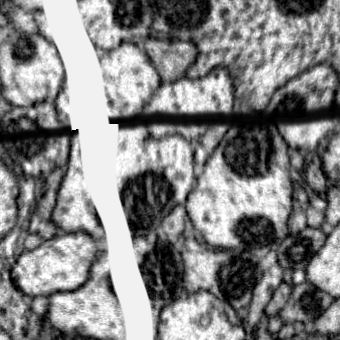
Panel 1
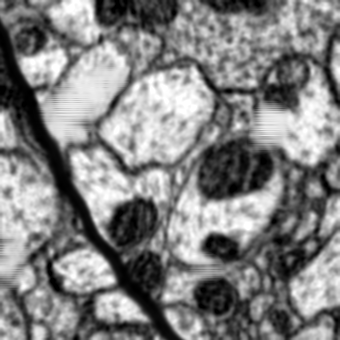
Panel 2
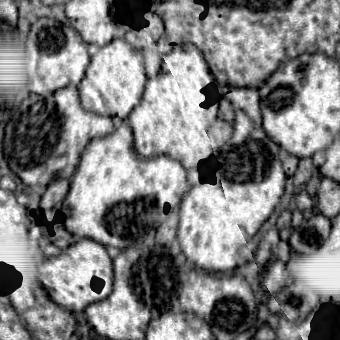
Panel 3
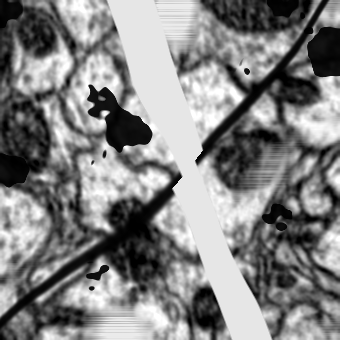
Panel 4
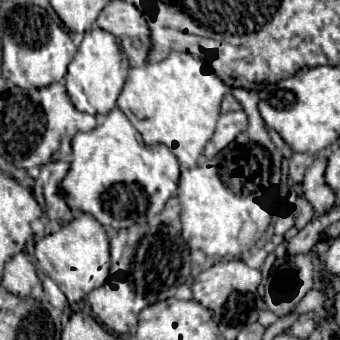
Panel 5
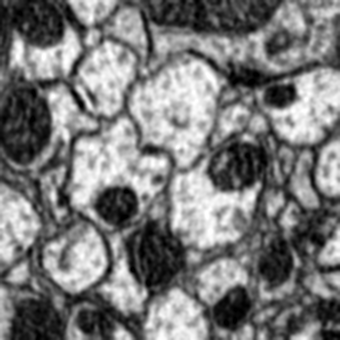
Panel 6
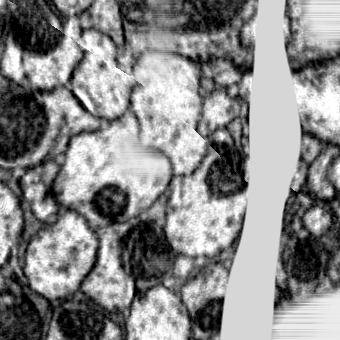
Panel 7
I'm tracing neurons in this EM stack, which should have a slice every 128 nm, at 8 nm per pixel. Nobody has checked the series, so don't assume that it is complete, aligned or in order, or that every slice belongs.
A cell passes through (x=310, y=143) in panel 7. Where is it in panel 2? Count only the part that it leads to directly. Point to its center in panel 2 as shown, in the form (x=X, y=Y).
(x=315, y=188)

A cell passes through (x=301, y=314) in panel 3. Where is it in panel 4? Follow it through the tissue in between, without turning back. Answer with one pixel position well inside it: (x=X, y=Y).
(x=288, y=286)

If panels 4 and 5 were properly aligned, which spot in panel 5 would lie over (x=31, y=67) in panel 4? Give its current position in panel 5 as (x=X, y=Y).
(x=27, y=62)

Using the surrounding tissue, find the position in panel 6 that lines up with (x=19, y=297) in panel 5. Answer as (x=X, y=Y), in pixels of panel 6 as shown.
(x=18, y=296)

